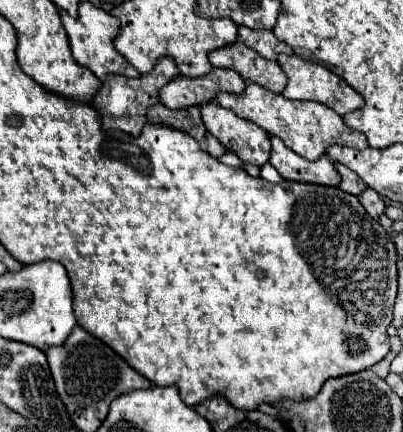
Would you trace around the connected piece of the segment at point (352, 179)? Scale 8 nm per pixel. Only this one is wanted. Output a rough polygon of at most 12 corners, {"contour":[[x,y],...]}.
{"contour":[[335,163],[341,191],[359,195],[367,189],[357,173]]}

